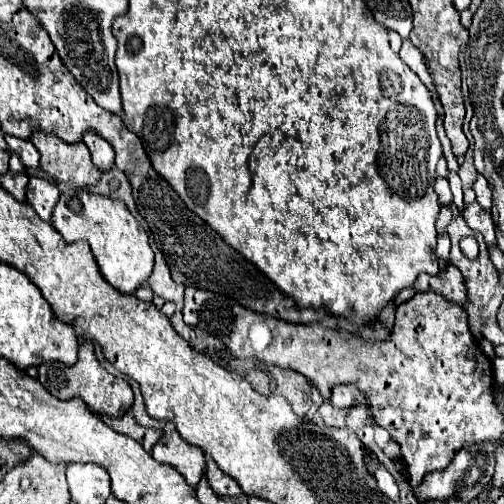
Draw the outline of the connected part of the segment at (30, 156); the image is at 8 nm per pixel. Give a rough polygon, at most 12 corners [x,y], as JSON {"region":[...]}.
{"region":[[5,136],[27,168],[37,168],[41,154],[29,140]]}

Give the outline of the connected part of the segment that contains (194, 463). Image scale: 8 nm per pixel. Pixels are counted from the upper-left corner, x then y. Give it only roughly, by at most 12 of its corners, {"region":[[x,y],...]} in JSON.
{"region":[[177,430],[153,446],[157,462],[171,464],[189,486],[197,486],[205,468],[201,448],[185,444]]}

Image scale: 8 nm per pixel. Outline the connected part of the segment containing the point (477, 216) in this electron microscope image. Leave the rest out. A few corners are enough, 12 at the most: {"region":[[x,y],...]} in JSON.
{"region":[[477,202],[467,204],[461,216],[469,228],[483,234],[493,246],[495,228],[491,214]]}

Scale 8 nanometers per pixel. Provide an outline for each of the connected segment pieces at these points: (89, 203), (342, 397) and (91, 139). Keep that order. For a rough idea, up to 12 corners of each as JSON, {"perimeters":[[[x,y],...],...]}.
{"perimeters":[[[65,190],[51,224],[87,240],[101,274],[133,294],[153,272],[149,236],[121,200]],[[351,384],[331,392],[333,406],[353,406],[367,402]],[[85,132],[93,164],[101,172],[115,168],[115,150],[93,132]]]}

